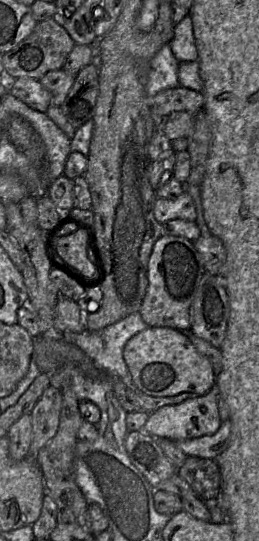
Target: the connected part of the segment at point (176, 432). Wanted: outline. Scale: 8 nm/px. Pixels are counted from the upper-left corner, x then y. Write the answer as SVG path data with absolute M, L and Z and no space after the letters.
M212 389L202 396L191 396L174 405L167 405L149 414L142 431L155 438L167 438L179 441L214 434L222 421L218 413L219 395Z

